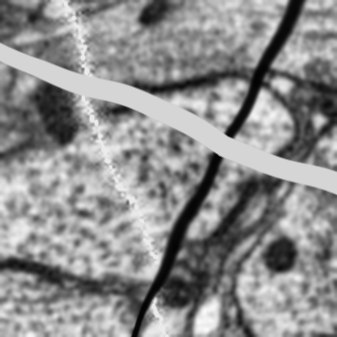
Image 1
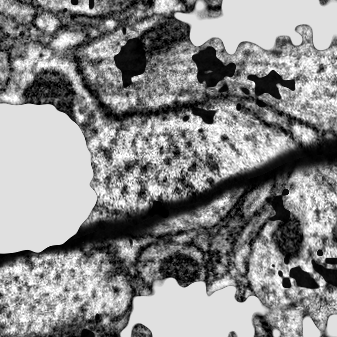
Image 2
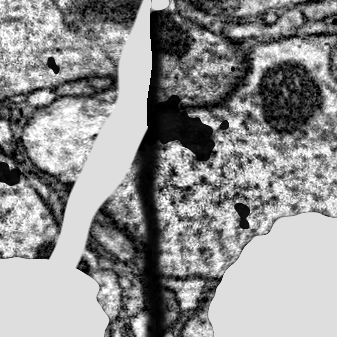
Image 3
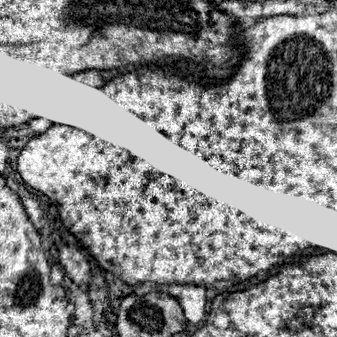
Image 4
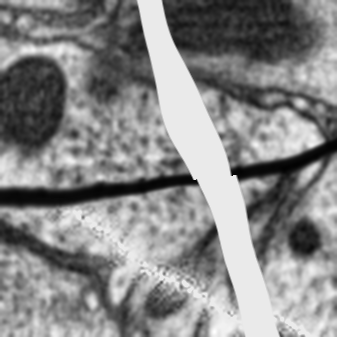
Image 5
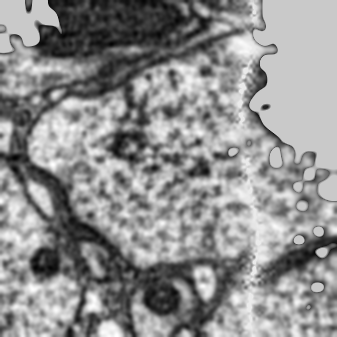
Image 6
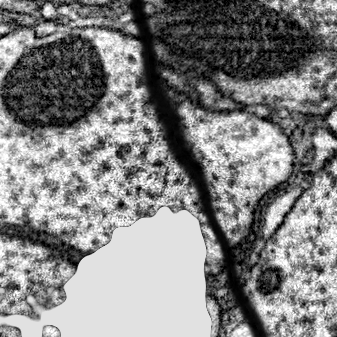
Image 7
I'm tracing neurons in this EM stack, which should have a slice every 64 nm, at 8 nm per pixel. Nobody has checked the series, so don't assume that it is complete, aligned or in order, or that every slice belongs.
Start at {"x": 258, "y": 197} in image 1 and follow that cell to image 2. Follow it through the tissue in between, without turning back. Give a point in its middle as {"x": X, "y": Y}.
{"x": 256, "y": 200}

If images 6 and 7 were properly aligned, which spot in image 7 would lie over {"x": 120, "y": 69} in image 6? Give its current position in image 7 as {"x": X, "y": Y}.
{"x": 192, "y": 87}

